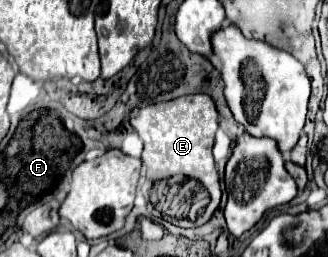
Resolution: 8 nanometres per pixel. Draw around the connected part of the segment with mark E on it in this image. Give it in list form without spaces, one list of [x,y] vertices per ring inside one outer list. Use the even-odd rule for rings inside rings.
[[[191,94],[169,102],[152,102],[133,108],[129,120],[145,144],[141,160],[147,180],[151,180],[151,184],[171,180],[171,192],[159,192],[159,196],[155,196],[155,192],[147,192],[145,198],[151,216],[181,228],[197,228],[205,224],[221,200],[219,176],[211,154],[219,114],[211,96]]]

